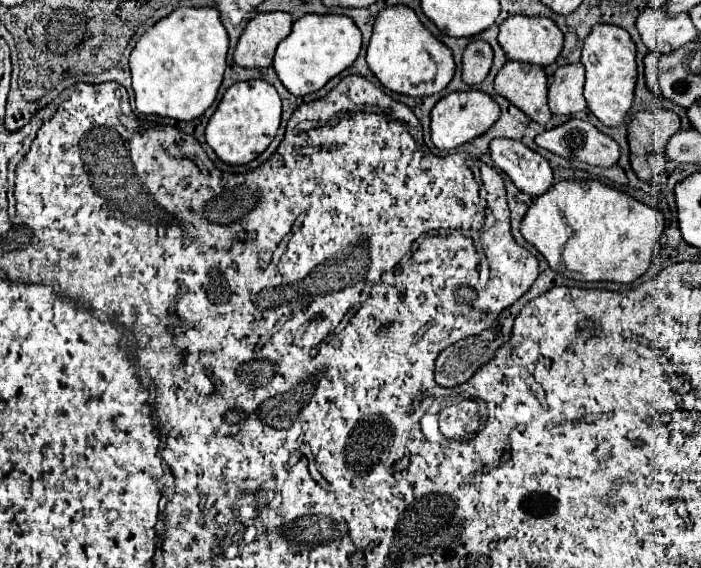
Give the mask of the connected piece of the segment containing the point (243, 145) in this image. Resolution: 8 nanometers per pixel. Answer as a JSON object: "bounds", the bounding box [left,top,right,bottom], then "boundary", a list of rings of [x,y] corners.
{"bounds":[206,80,282,164],"boundary":[[[246,80],[230,86],[206,126],[206,144],[226,164],[248,164],[256,160],[276,136],[282,102],[276,88],[264,80]]]}

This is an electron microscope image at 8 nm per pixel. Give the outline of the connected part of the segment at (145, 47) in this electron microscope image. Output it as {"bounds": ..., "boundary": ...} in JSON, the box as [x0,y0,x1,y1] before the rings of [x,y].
{"bounds":[130,6,228,120],"boundary":[[[212,6],[178,8],[148,28],[130,54],[136,110],[174,120],[200,118],[216,100],[226,70],[228,32]]]}

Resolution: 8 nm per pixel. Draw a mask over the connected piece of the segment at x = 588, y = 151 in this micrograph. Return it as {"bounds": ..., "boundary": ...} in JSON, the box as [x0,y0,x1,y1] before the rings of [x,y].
{"bounds":[536,120,620,168],"boundary":[[[568,120],[566,124],[536,136],[536,144],[562,158],[610,168],[620,160],[620,146],[594,124]]]}

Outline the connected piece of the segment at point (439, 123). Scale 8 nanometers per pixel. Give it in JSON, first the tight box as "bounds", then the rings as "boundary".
{"bounds":[432,90,500,150],"boundary":[[[466,90],[466,92],[452,92],[446,94],[434,108],[432,108],[432,142],[440,150],[454,150],[484,132],[500,118],[498,104],[480,90]]]}

